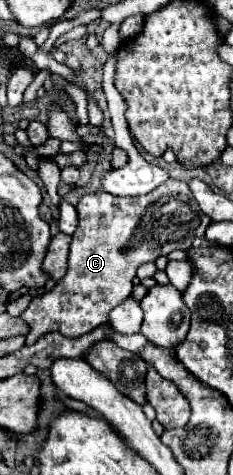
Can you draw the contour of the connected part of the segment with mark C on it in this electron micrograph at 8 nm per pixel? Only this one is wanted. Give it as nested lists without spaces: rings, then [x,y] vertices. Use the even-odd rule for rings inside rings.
[[[168,180],[166,184],[158,186],[154,192],[138,198],[118,198],[108,192],[94,192],[86,194],[78,204],[78,228],[72,236],[70,256],[68,256],[68,270],[62,280],[56,282],[54,288],[44,292],[42,296],[34,296],[28,308],[20,314],[20,318],[28,324],[30,334],[26,336],[28,344],[34,344],[42,334],[54,330],[64,336],[82,336],[94,330],[100,324],[108,322],[108,314],[114,306],[118,306],[126,296],[132,292],[132,278],[136,276],[136,268],[144,262],[154,262],[158,256],[166,256],[172,250],[190,250],[194,238],[204,236],[204,230],[212,222],[196,204],[192,192],[188,190],[186,182]],[[134,232],[146,232],[146,238],[132,244]]]

